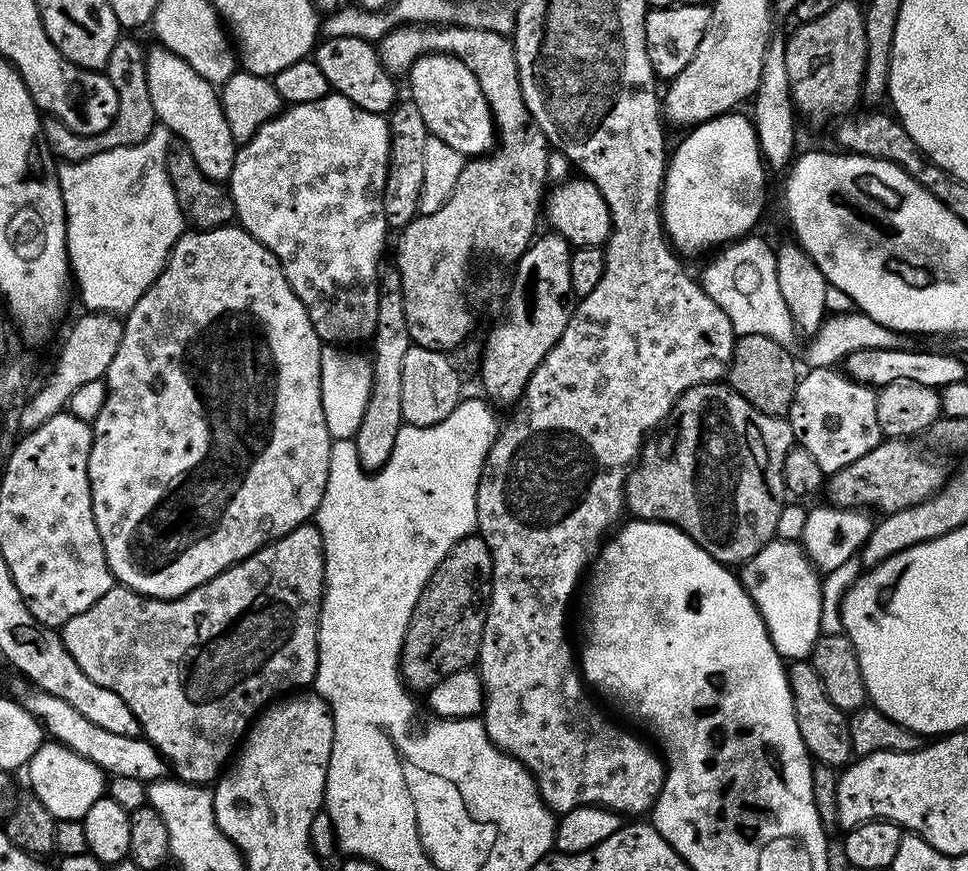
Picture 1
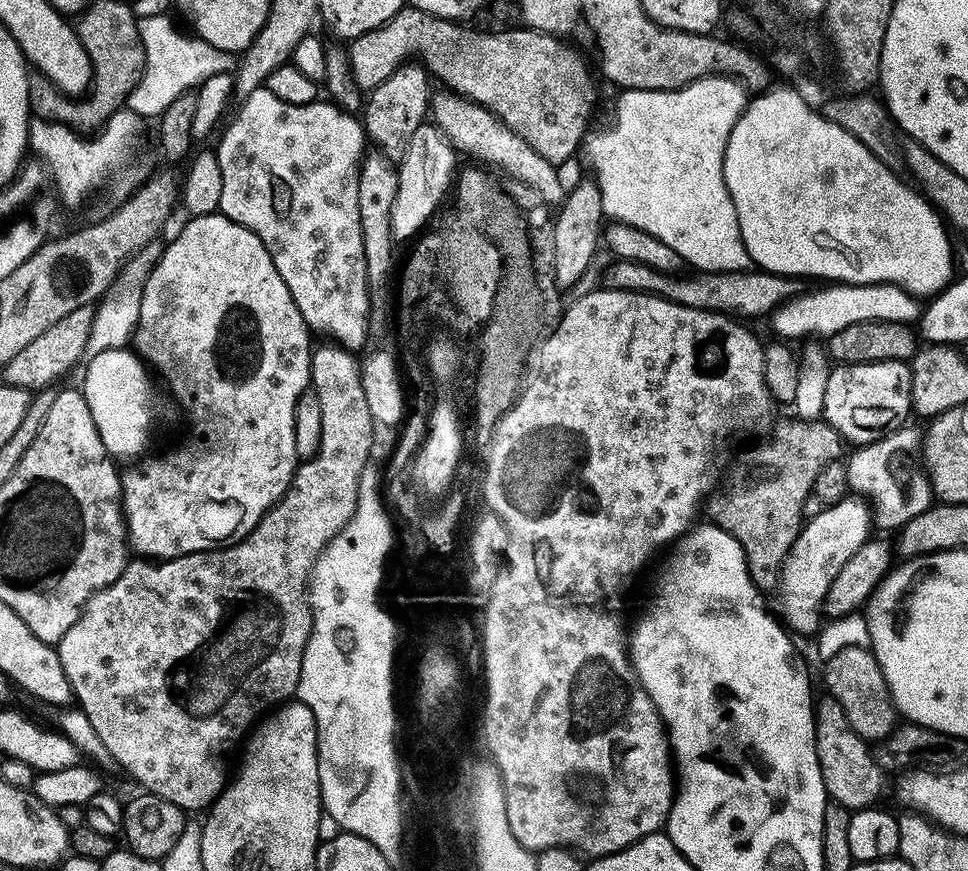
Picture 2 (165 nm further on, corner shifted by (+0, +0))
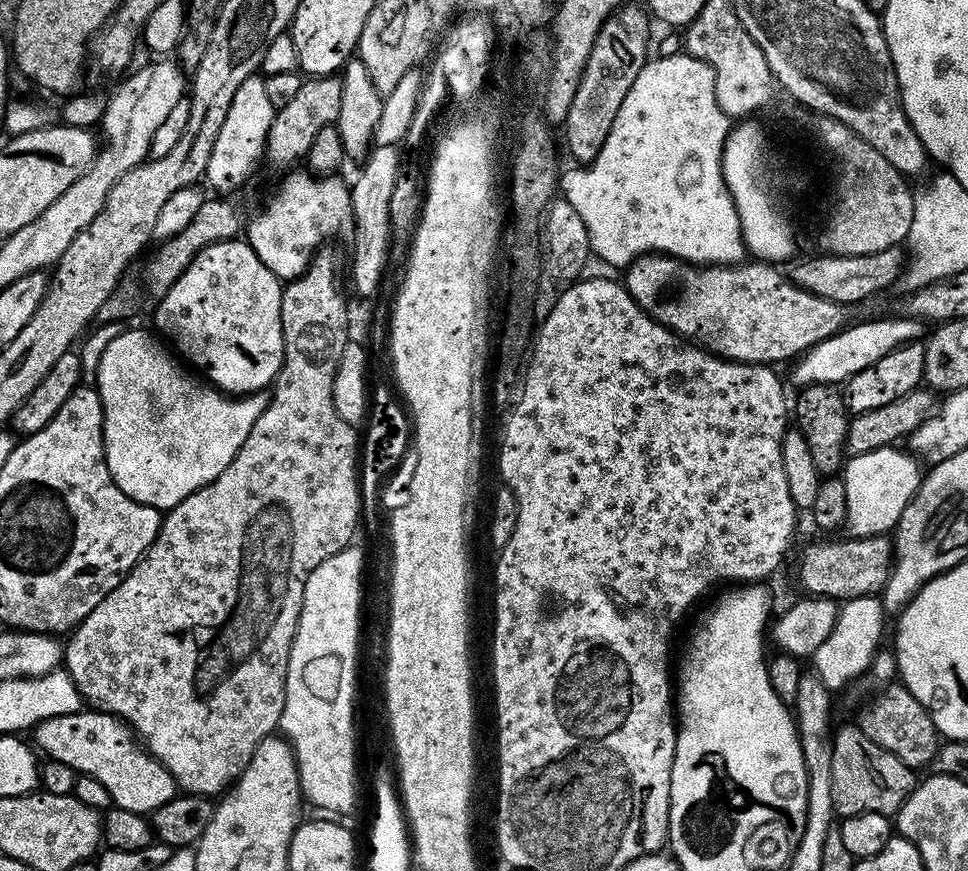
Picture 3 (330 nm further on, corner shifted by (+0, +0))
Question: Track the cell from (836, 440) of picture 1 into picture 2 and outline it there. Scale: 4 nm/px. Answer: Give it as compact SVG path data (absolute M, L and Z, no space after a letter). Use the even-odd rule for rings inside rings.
M905 361L840 364L831 369L822 419L849 445L878 442L895 428L905 427L912 415L912 369Z

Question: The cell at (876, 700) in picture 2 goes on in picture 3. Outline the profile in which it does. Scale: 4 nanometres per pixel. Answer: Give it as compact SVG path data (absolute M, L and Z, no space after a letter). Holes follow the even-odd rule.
M888 682L876 697L872 704L868 704L860 712L858 723L860 729L870 738L870 742L878 742L882 750L890 750L894 758L898 758L907 768L921 770L933 763L937 752L940 751L942 737L940 731L934 726L932 714L927 708L914 698L910 689L903 683Z

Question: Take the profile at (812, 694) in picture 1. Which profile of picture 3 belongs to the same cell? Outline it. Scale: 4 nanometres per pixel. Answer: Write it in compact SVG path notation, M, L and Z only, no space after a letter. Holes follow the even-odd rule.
M852 722L838 730L831 737L831 793L835 815L843 818L873 812L889 818L895 817L902 802L916 789L917 773L894 758L890 750L882 750L878 742L870 742L859 723Z

